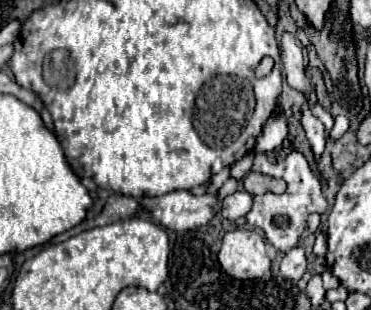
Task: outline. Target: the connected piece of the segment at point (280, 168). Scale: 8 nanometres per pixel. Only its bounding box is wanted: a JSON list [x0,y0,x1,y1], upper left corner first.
[247,150,327,252]

